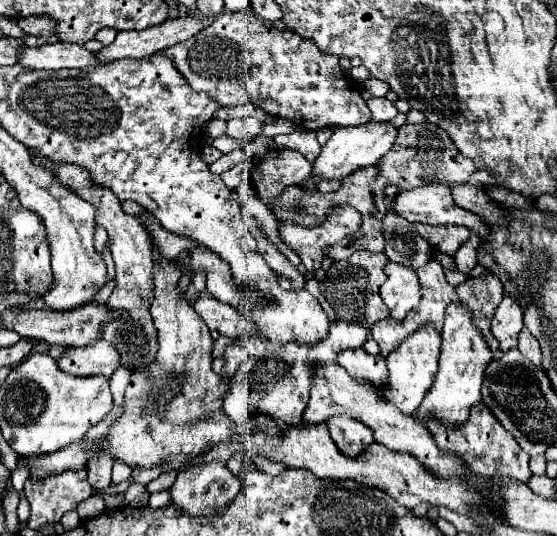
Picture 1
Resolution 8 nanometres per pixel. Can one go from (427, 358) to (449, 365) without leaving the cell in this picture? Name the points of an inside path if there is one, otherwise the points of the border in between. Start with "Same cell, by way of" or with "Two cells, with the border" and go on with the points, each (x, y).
Two cells, with the border (415, 414), (421, 408), (422, 401), (425, 401), (426, 395), (430, 392), (430, 387), (434, 384), (438, 374), (439, 358), (442, 352), (441, 330)

